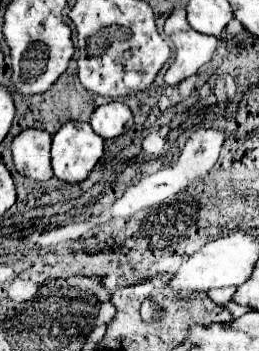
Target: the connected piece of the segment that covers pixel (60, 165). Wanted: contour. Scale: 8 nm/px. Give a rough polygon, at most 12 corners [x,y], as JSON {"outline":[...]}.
{"outline":[[86,122],[64,124],[52,140],[54,176],[84,182],[104,140]]}

